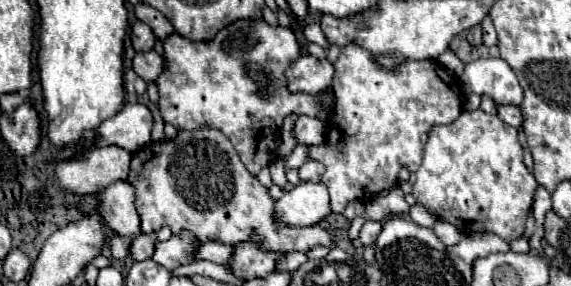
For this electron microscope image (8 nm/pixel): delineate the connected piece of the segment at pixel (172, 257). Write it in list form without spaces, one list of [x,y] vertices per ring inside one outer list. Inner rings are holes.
[[[182,232],[180,236],[172,236],[168,242],[156,242],[152,260],[156,260],[156,264],[160,264],[168,270],[174,270],[182,264],[192,262],[192,252],[198,246],[200,246],[200,242],[196,242],[190,232]]]

